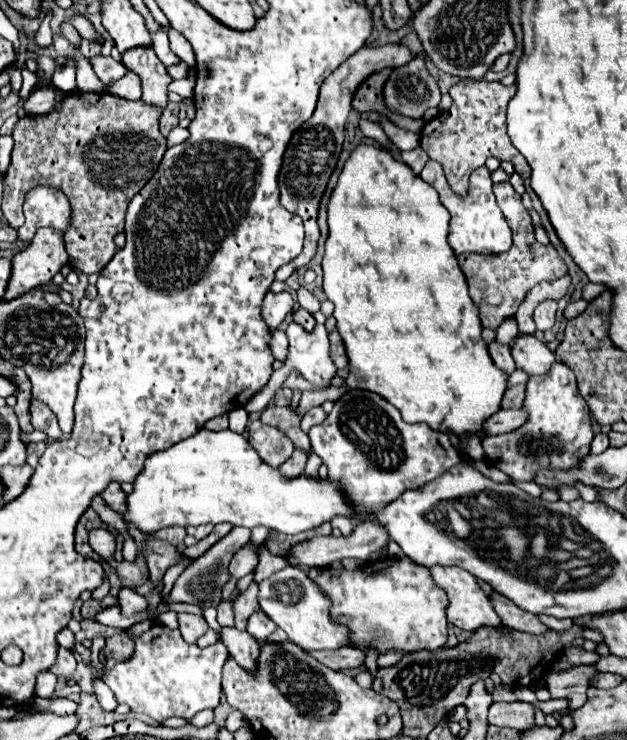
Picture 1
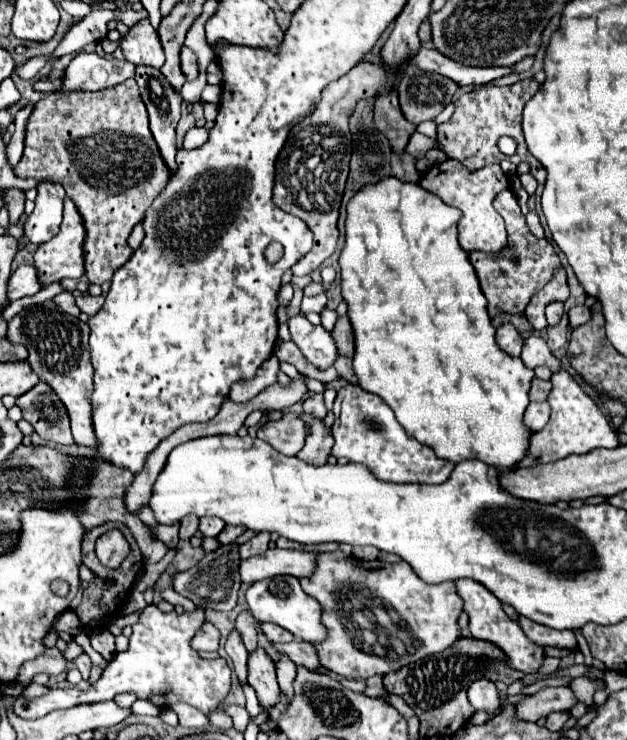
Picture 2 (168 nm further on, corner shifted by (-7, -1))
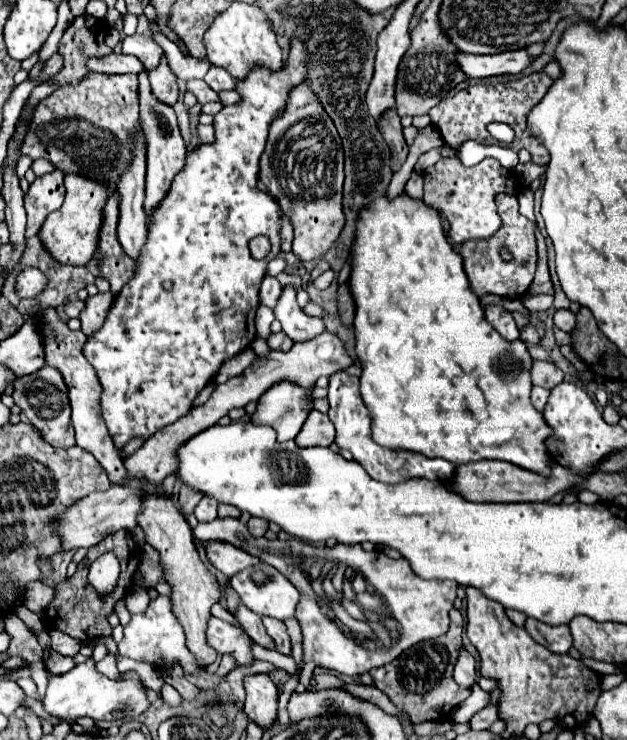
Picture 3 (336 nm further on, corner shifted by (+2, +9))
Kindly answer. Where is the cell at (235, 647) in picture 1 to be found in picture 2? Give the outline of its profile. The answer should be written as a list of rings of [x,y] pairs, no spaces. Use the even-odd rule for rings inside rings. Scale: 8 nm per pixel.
[[[262,648],[248,656],[248,684],[256,690],[258,702],[264,710],[274,708],[280,702],[280,688],[276,680],[274,662]]]

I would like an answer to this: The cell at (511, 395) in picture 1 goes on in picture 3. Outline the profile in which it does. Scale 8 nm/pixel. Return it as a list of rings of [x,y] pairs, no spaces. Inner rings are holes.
[[[533,362],[531,380],[537,386],[553,388],[553,386],[557,386],[563,380],[563,372],[553,362]]]

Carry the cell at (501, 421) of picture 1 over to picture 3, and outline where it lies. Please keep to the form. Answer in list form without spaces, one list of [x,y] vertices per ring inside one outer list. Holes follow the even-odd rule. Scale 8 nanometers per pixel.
[[[533,386],[533,390],[531,390],[531,402],[533,402],[535,410],[541,412],[543,406],[545,406],[545,402],[547,402],[547,398],[549,398],[549,390],[545,390],[541,386]]]

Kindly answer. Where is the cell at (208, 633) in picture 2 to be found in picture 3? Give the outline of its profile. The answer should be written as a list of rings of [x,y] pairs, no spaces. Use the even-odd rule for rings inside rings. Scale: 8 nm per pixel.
[[[209,618],[207,642],[221,654],[233,654],[239,664],[251,664],[251,638],[243,632],[241,626],[227,624],[219,618]]]

